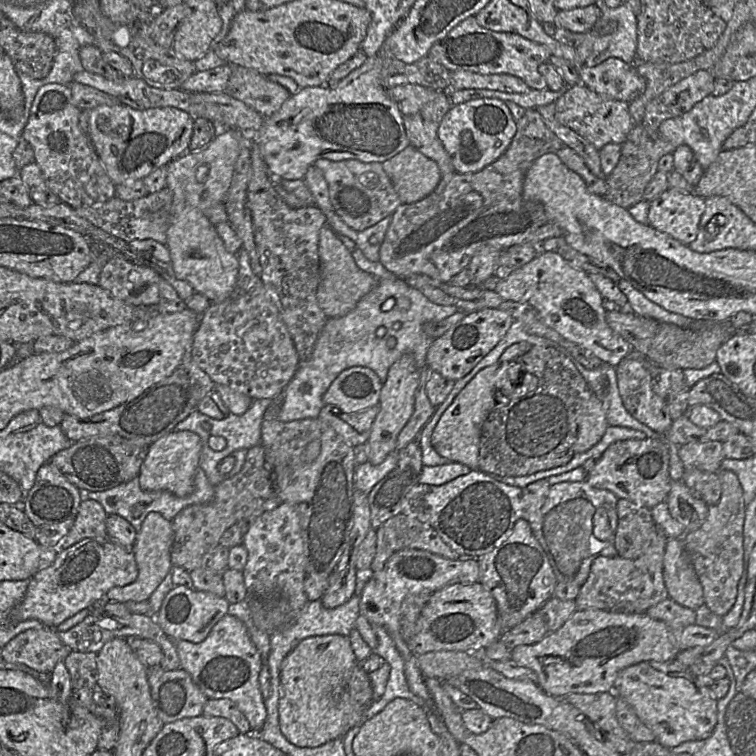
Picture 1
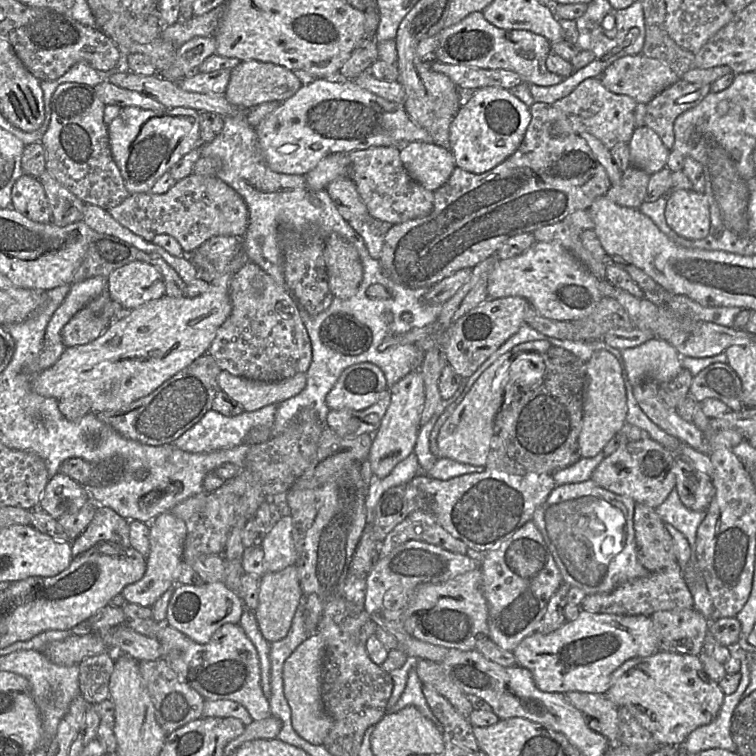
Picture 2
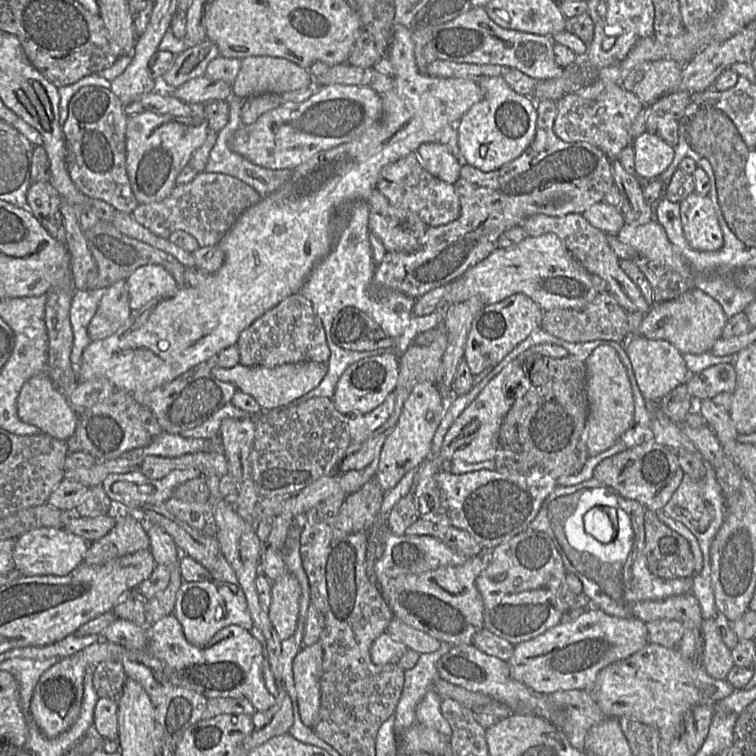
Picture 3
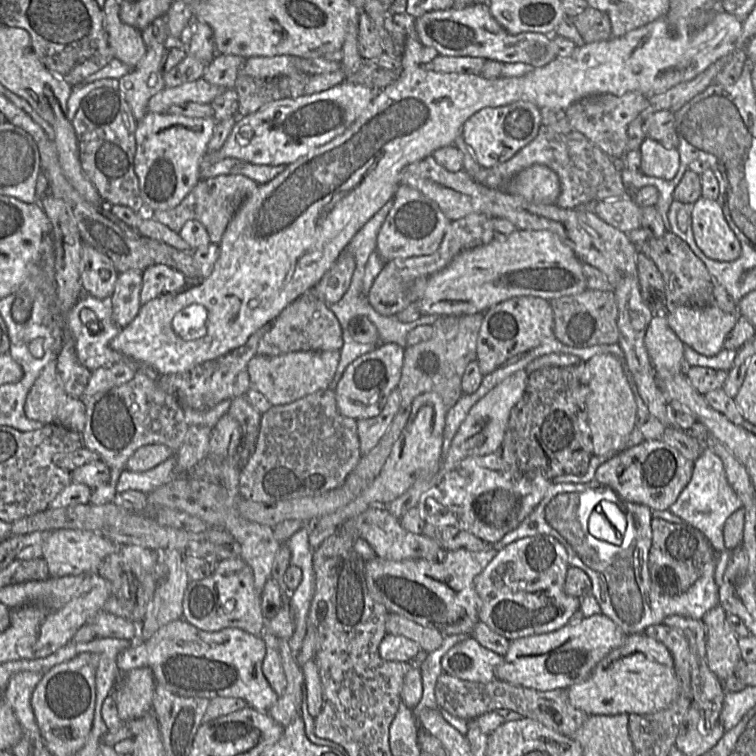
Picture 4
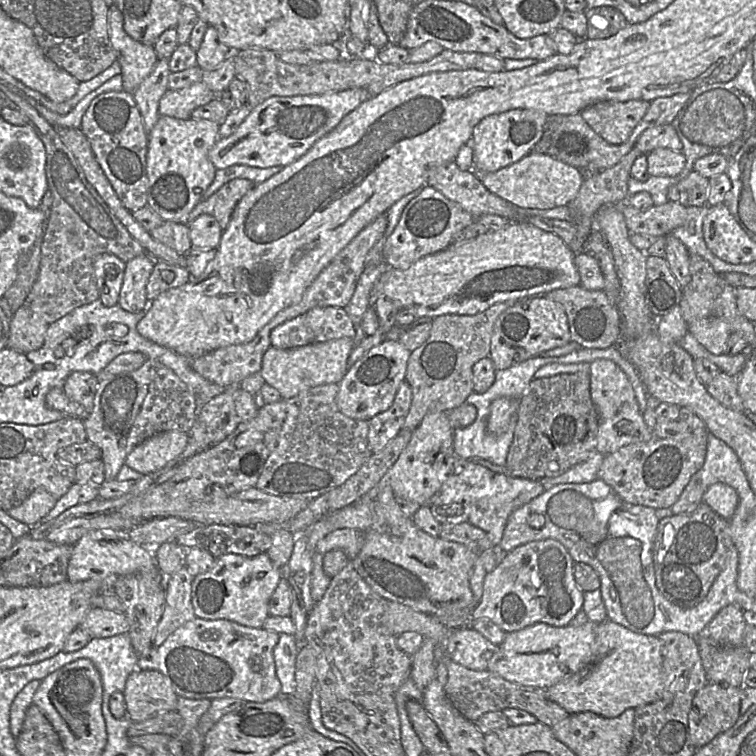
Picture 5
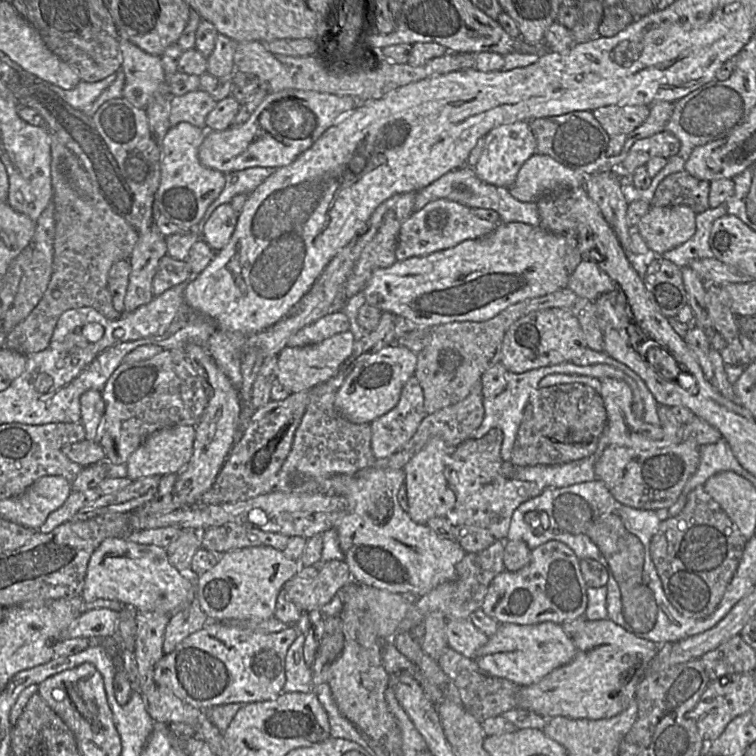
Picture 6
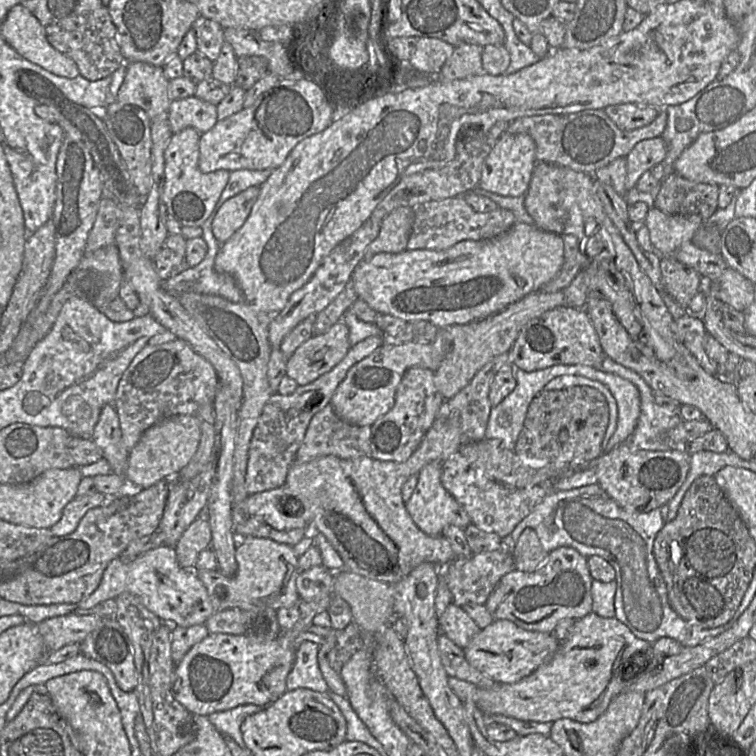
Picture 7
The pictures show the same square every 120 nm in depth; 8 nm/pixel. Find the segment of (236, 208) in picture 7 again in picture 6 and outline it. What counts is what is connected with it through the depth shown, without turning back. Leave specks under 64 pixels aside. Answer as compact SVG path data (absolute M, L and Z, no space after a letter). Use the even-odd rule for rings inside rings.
M230 202L219 205L205 223L201 238L215 251L220 251L230 240L238 220Z

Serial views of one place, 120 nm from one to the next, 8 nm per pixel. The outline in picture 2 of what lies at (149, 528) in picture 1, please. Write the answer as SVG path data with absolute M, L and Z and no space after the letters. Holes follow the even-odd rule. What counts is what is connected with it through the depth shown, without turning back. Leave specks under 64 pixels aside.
M170 512L158 515L151 523L149 543L150 550L146 556L146 572L137 582L126 586L121 594L127 603L135 603L141 606L152 607L153 604L172 586L185 585L176 582L177 571L183 563L182 555L187 535L187 527L183 520Z

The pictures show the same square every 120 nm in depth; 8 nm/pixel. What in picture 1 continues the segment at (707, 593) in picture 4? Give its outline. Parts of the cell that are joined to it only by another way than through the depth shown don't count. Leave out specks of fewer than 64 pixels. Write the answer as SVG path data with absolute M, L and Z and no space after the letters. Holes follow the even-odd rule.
M587 481L551 485L545 503L536 513L530 526L558 582L573 582L581 586L586 581L596 558L618 555L613 546L618 524L618 500L612 492L593 487Z

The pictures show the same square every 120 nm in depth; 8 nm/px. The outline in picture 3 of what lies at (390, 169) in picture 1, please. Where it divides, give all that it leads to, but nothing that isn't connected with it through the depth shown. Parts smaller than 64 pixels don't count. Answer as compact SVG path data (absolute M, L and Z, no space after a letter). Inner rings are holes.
M424 143L416 153L424 168L435 178L449 184L458 180L462 165L446 145Z

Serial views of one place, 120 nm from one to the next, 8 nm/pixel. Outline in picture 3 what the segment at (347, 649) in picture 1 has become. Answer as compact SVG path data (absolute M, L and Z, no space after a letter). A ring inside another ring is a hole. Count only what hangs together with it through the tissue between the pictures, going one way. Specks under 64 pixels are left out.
M319 641L302 647L292 663L301 721L312 728L320 710L323 648Z

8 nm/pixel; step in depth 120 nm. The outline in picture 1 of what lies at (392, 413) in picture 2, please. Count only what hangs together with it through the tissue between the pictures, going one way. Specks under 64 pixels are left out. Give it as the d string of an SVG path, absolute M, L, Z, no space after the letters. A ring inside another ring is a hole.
M411 354L403 355L390 368L379 397L379 412L373 421L369 439L369 461L373 465L382 463L396 449L400 431L406 425L414 411L415 390L418 384L420 368Z

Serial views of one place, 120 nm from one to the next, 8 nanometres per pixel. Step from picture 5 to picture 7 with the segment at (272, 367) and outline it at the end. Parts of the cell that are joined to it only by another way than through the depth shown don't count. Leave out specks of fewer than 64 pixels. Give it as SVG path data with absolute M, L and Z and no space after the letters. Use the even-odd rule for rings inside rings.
M337 321L323 334L313 335L288 358L286 376L306 385L333 369L347 354L349 328Z

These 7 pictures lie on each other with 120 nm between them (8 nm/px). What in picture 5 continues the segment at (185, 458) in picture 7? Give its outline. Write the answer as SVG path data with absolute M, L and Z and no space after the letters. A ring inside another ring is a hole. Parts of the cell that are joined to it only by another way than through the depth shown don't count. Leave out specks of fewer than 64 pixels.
M166 431L137 445L126 457L125 465L143 475L154 473L178 457L186 448L188 433Z

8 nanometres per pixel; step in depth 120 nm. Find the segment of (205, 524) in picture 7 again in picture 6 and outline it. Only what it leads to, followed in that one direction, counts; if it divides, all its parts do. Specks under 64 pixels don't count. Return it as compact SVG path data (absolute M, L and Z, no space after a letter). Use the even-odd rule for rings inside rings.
M182 529L180 536L165 548L168 560L182 574L190 570L194 554L201 548L201 531Z

